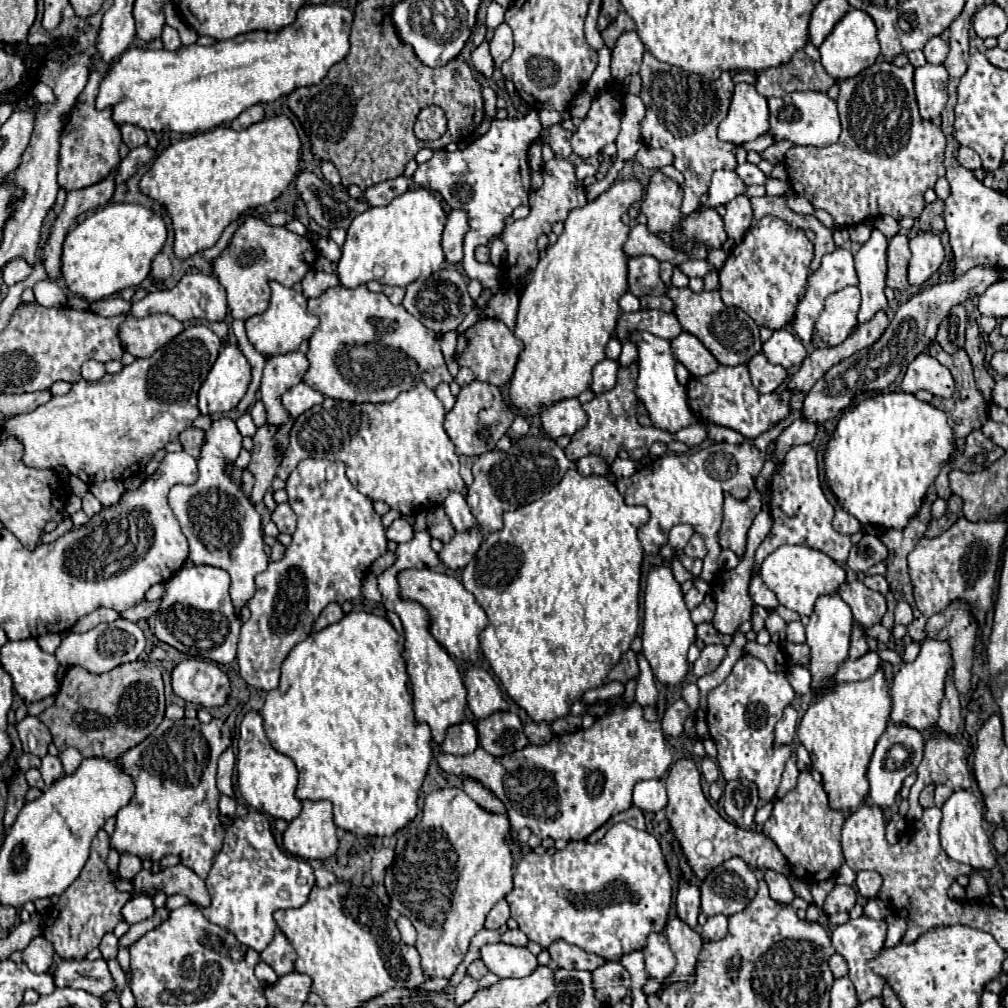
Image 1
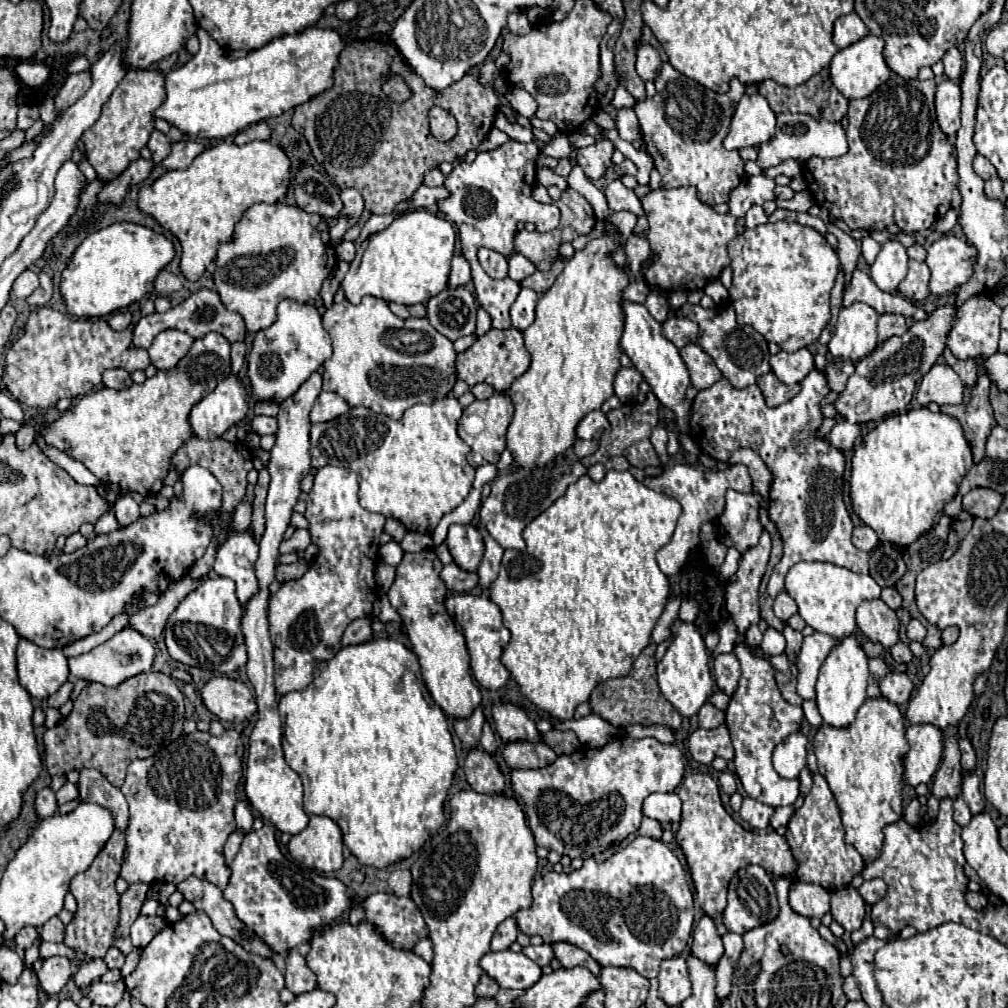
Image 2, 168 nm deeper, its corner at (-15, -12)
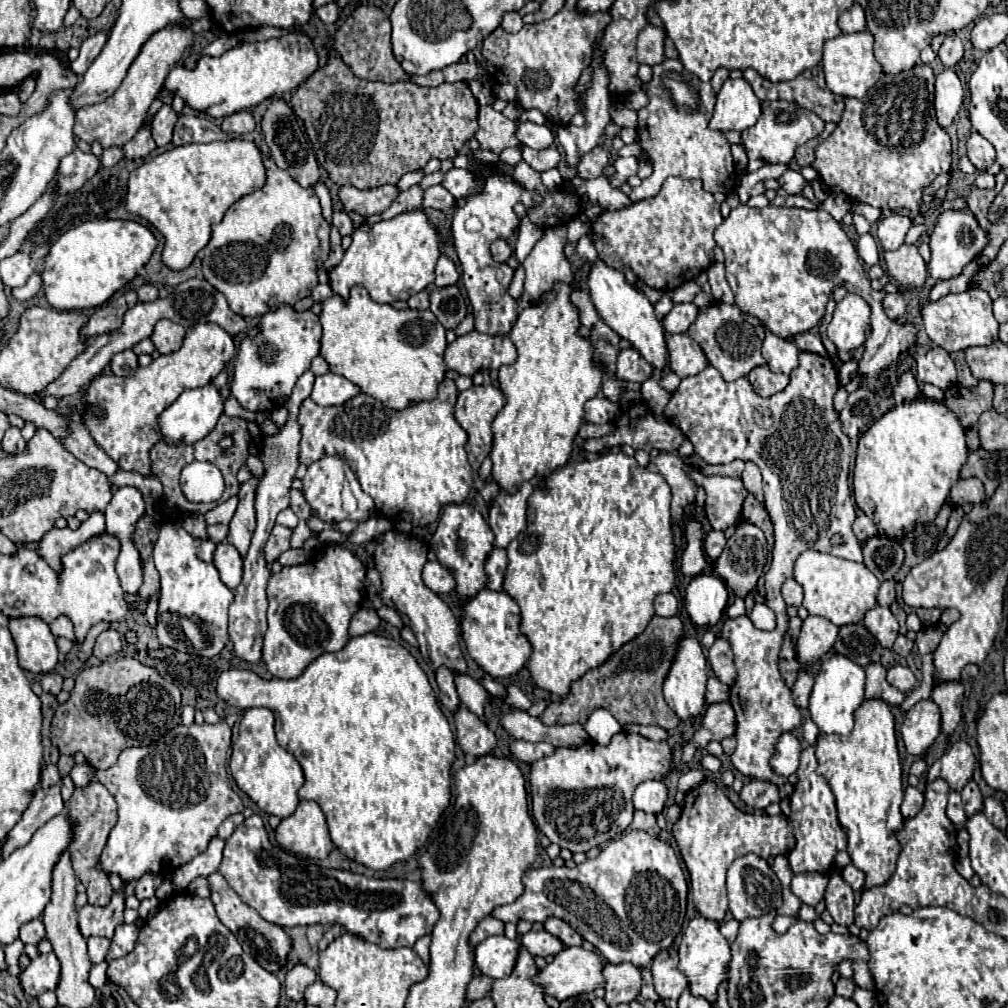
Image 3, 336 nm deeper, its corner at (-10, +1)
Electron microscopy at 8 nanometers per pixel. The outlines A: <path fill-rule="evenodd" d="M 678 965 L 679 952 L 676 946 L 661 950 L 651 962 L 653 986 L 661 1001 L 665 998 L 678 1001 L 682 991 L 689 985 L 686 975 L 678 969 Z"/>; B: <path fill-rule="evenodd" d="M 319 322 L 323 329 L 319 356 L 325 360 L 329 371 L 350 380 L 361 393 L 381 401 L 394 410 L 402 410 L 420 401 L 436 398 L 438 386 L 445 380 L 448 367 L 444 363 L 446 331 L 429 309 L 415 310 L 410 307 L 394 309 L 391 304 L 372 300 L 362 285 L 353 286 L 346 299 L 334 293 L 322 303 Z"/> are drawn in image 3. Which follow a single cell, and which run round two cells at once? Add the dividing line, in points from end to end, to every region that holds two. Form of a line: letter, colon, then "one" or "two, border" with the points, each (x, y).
A: one
B: one

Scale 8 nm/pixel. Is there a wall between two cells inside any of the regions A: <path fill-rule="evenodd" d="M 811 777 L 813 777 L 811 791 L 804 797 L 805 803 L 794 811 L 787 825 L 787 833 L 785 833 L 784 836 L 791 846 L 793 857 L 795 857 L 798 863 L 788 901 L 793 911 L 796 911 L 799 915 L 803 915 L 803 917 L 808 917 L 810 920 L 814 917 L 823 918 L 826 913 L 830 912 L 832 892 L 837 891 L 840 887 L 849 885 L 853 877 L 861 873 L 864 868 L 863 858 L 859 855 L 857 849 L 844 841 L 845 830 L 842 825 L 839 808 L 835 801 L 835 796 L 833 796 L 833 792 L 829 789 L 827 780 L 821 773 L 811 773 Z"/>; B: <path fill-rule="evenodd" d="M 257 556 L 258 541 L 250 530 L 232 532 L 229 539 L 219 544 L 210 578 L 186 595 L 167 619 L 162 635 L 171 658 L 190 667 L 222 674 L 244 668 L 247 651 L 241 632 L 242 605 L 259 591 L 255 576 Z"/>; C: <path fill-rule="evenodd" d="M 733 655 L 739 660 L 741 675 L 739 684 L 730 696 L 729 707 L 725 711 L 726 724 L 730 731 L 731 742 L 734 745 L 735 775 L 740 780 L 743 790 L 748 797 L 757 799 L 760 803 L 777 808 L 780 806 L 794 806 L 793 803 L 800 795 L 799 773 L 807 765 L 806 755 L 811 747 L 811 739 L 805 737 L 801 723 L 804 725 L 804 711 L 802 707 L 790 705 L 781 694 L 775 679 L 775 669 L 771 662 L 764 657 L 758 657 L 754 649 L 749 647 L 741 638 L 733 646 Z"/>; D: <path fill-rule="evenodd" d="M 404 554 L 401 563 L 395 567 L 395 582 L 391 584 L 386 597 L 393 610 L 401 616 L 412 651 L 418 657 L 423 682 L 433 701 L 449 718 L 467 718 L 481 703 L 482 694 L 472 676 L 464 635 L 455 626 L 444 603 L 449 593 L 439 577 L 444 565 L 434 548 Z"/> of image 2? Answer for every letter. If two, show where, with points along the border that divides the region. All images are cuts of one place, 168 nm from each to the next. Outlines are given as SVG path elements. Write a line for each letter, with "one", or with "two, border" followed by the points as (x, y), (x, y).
A: two, border (794, 879), (803, 882), (816, 882), (831, 892)
B: two, border (212, 573), (230, 578), (234, 582), (236, 598), (241, 606)
C: two, border (802, 730), (789, 734), (774, 748), (771, 755), (772, 766), (784, 778), (797, 780)
D: one

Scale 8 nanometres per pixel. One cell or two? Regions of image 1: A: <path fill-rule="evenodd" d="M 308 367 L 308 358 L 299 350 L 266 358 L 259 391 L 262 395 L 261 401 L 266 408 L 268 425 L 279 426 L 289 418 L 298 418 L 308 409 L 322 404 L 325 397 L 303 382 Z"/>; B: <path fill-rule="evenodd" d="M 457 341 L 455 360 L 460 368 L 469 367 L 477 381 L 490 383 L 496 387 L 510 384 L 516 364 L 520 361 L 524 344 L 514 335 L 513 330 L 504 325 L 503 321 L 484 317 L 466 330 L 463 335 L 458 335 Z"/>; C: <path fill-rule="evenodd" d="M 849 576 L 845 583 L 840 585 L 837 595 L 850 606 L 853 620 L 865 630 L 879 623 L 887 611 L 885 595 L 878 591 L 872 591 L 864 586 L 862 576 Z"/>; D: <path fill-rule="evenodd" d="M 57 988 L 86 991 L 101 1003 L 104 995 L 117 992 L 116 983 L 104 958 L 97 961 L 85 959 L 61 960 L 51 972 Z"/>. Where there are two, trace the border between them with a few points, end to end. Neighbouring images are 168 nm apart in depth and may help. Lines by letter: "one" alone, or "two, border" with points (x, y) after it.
A: two, border (302, 382), (294, 384), (280, 398), (283, 409), (291, 417)
B: one
C: one
D: one

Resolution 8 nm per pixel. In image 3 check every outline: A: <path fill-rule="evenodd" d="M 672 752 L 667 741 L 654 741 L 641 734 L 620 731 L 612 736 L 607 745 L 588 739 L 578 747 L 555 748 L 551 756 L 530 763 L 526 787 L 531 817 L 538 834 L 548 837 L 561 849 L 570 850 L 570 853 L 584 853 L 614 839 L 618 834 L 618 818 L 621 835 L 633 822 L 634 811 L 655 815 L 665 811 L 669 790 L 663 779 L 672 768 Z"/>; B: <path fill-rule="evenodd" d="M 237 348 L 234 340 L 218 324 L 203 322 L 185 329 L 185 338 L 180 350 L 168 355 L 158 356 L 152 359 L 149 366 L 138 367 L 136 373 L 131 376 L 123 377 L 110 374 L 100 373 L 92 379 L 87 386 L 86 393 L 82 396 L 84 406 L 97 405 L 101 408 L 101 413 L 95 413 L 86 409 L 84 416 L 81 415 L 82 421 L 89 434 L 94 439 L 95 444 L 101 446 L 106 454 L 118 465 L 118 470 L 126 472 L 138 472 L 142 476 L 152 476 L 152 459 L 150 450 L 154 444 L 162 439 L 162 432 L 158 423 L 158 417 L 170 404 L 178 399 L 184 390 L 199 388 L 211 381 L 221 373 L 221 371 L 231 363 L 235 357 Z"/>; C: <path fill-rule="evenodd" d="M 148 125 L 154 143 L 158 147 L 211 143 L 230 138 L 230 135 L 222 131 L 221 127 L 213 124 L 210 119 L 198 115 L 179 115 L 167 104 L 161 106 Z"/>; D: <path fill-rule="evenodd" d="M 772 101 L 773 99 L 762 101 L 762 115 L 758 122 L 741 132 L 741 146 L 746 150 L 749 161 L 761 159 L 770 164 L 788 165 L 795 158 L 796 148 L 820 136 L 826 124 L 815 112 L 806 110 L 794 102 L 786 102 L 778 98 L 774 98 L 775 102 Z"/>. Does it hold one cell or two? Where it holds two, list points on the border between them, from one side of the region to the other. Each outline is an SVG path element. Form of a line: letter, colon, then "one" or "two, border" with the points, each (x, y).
A: two, border (662, 780), (645, 779), (635, 788), (632, 795), (632, 807), (635, 810)
B: one
C: two, border (179, 115), (172, 128), (170, 145)
D: one

